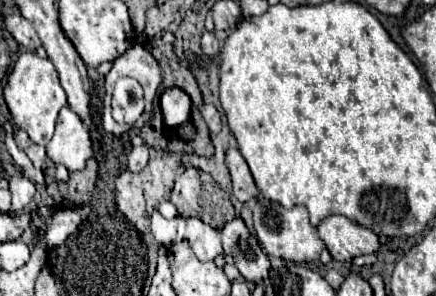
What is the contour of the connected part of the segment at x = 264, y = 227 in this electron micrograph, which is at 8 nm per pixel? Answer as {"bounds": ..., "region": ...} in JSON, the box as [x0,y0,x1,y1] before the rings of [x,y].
{"bounds":[252,197,324,263],"region":[[[260,197],[258,203],[254,205],[252,213],[254,213],[256,239],[268,255],[280,257],[284,261],[294,261],[294,263],[316,261],[320,257],[320,251],[324,249],[324,243],[322,243],[318,231],[312,227],[312,223],[308,219],[308,211],[304,207],[286,209],[278,201],[270,201],[270,199]]]}

